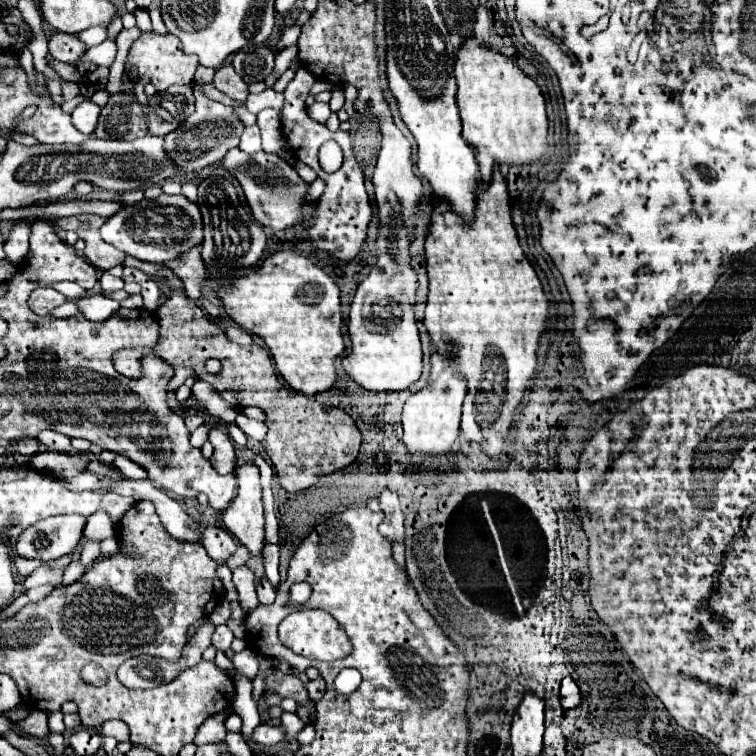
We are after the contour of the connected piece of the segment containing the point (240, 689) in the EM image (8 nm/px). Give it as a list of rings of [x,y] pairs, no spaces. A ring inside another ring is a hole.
[[[236,672],[234,676],[238,678],[238,682],[236,682],[236,698],[234,698],[234,702],[232,702],[232,708],[234,708],[234,712],[240,714],[242,720],[244,720],[244,724],[242,724],[242,736],[244,736],[244,740],[246,740],[248,744],[252,744],[250,734],[252,734],[254,728],[260,724],[258,708],[256,708],[256,702],[254,702],[254,698],[252,698],[252,682],[250,682],[244,674],[240,674],[240,672]]]

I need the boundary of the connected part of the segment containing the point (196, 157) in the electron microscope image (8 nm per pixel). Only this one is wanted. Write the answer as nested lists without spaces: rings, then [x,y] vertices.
[[[192,84],[192,90],[194,90],[194,98],[196,98],[194,114],[190,118],[186,118],[186,122],[182,126],[178,126],[178,130],[174,130],[166,136],[166,150],[184,174],[200,172],[202,168],[216,164],[230,148],[238,146],[242,130],[244,130],[244,124],[234,114],[234,108],[224,106],[224,104],[204,96],[200,84]]]

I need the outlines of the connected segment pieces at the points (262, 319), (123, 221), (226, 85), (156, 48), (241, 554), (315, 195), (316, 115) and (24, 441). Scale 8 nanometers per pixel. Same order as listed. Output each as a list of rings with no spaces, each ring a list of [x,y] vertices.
[[[280,250],[270,254],[258,270],[250,270],[238,276],[227,286],[220,286],[218,296],[224,304],[226,314],[244,330],[254,336],[260,336],[268,346],[278,372],[282,378],[296,390],[306,396],[328,390],[336,382],[334,358],[344,352],[342,340],[342,312],[340,312],[340,292],[334,280],[318,266],[314,266],[308,258],[294,250]]]
[[[162,194],[154,200],[142,200],[132,206],[124,206],[114,216],[110,216],[102,228],[102,240],[110,242],[118,250],[146,262],[168,262],[184,254],[192,246],[202,244],[202,218],[194,202],[180,196]]]
[[[226,64],[226,66],[222,66],[222,68],[216,70],[212,84],[218,90],[222,90],[224,94],[228,94],[230,98],[238,100],[238,102],[246,102],[246,98],[248,98],[248,86],[246,86],[246,82],[236,74],[236,70],[232,70],[230,64]]]
[[[152,32],[152,34],[142,34],[132,44],[132,48],[128,52],[128,64],[138,68],[140,78],[150,76],[156,90],[166,90],[168,86],[174,86],[174,84],[192,84],[194,72],[200,62],[198,62],[198,58],[194,58],[194,54],[184,54],[182,42],[178,42],[178,38],[174,38],[172,34],[160,36],[156,32]]]
[[[240,544],[240,546],[238,546],[238,550],[236,550],[236,552],[234,552],[234,556],[228,560],[228,564],[226,564],[226,566],[234,572],[238,566],[242,566],[242,564],[246,562],[246,558],[250,558],[250,552],[248,552],[248,550],[244,550],[244,548],[242,548],[242,544]]]
[[[316,178],[310,186],[308,186],[308,192],[306,192],[306,202],[316,202],[320,198],[320,194],[324,192],[324,182],[320,178]]]
[[[314,102],[310,108],[308,108],[308,114],[314,118],[314,120],[318,120],[318,122],[326,122],[328,120],[328,116],[330,116],[330,108],[328,108],[328,104],[320,104],[320,102]]]
[[[20,438],[20,440],[14,444],[14,452],[34,456],[34,454],[38,452],[38,440],[36,440],[36,438]]]

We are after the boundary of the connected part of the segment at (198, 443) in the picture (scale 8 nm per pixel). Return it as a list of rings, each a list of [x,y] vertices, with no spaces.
[[[202,424],[200,428],[196,428],[196,430],[192,432],[190,442],[192,442],[194,448],[202,448],[202,444],[208,440],[208,430],[210,430],[210,426],[208,426],[208,424]]]

